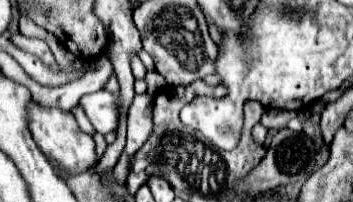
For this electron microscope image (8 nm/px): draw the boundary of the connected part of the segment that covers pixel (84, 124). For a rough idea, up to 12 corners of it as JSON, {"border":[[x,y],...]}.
{"border":[[77,105],[73,112],[80,129],[93,136],[92,124],[88,120],[82,107]]}

